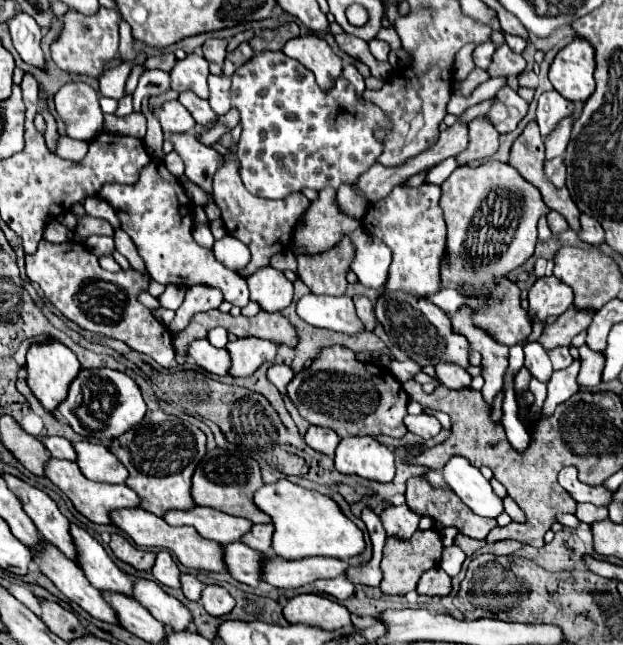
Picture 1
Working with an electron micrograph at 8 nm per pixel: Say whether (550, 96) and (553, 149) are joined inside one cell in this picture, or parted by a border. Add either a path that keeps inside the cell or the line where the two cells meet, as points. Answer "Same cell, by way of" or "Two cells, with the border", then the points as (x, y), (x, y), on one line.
Two cells, with the border (544, 140), (557, 128), (557, 125), (559, 125), (559, 123), (563, 119), (566, 119), (567, 117), (572, 117), (578, 111)

